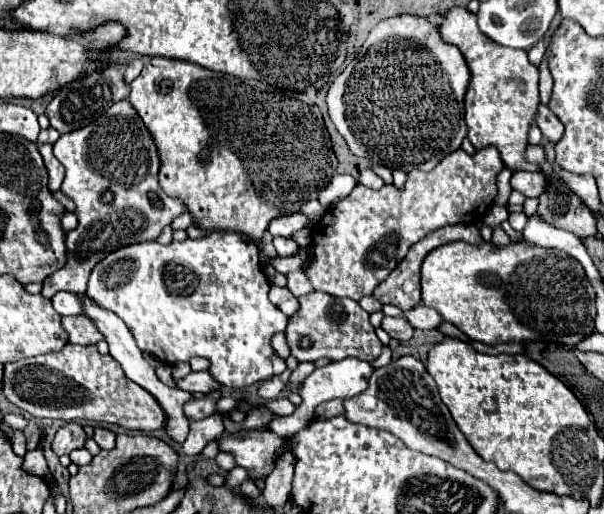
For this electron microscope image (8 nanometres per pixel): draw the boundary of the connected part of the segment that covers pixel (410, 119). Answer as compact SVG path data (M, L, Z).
M395 16L379 22L347 64L347 68L331 82L327 90L329 118L345 138L355 156L369 158L391 170L423 170L435 168L443 156L457 150L467 136L463 96L469 82L469 68L457 46L443 42L435 24L417 16Z

